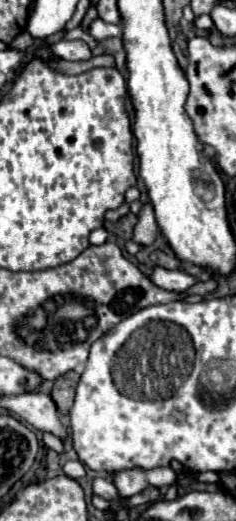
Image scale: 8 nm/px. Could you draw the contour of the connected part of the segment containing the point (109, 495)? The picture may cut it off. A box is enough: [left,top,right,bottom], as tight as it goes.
[93,479,115,501]

